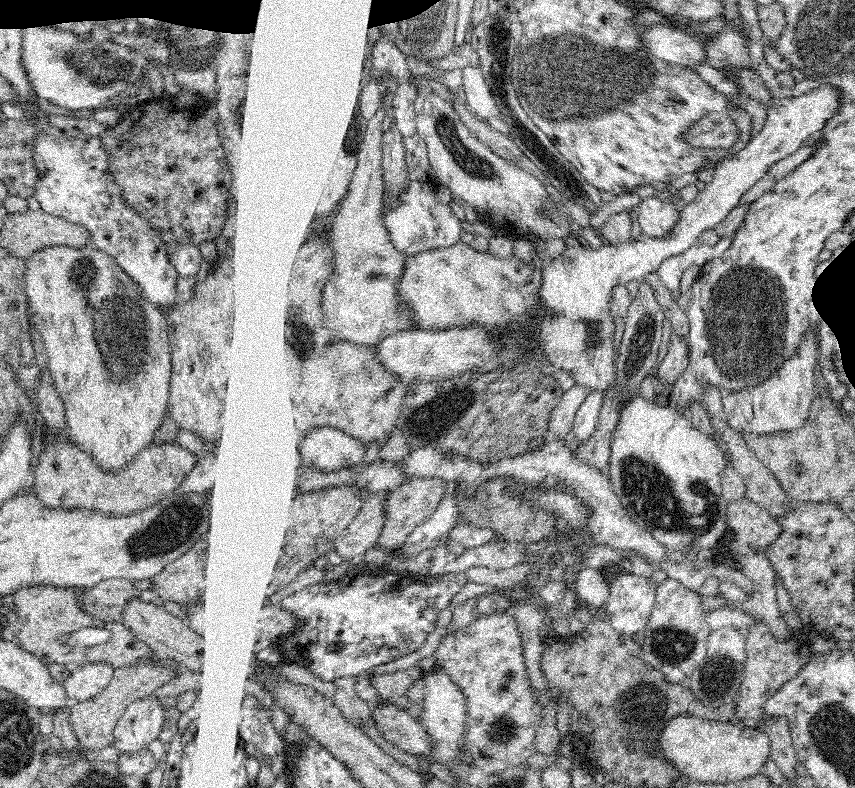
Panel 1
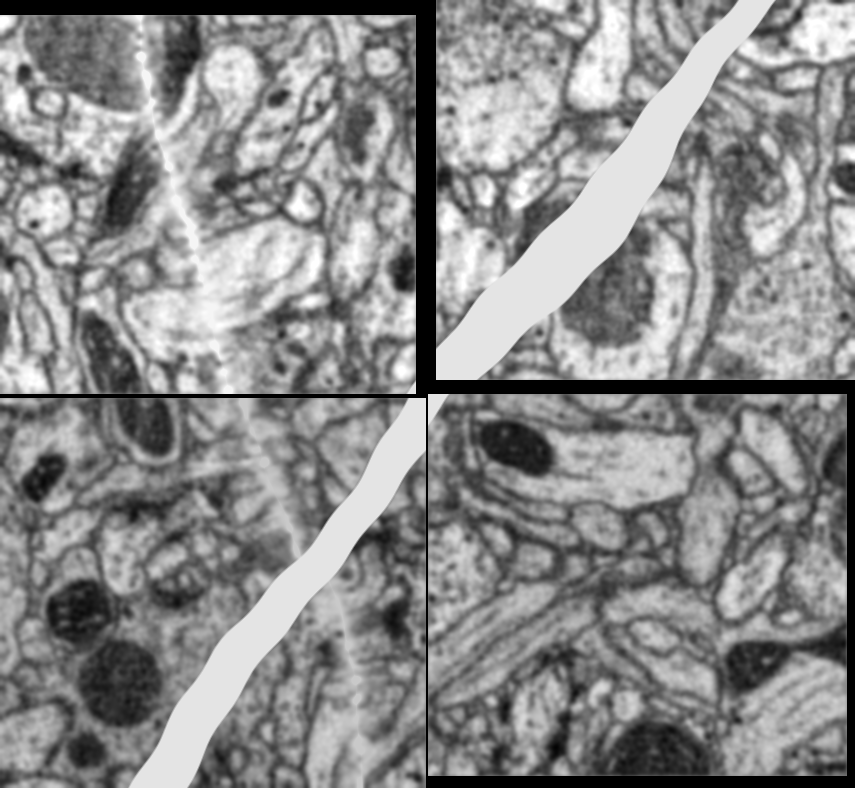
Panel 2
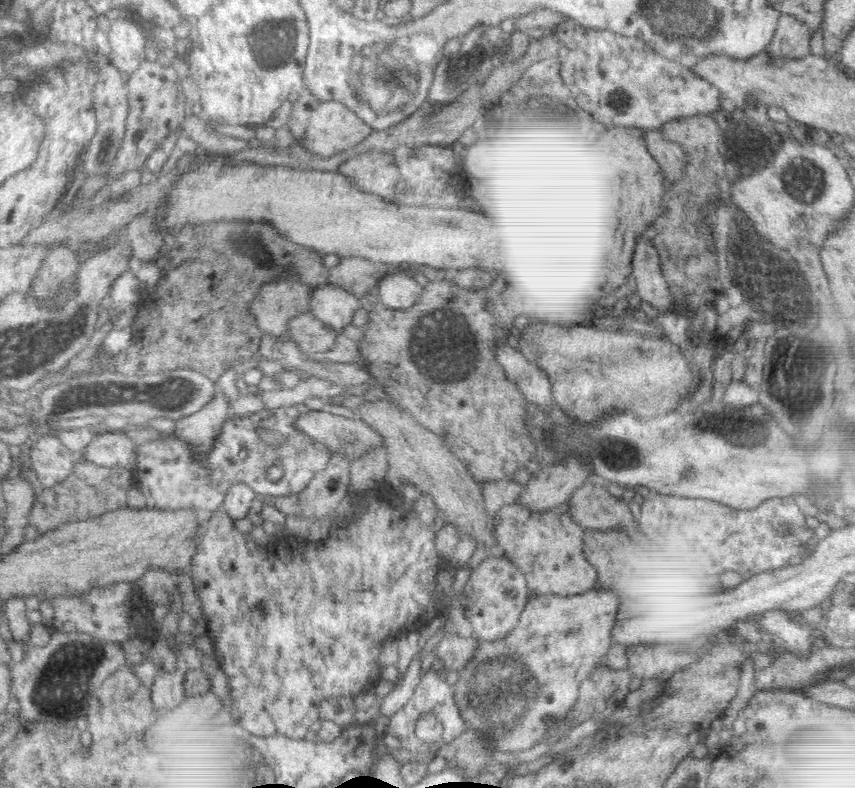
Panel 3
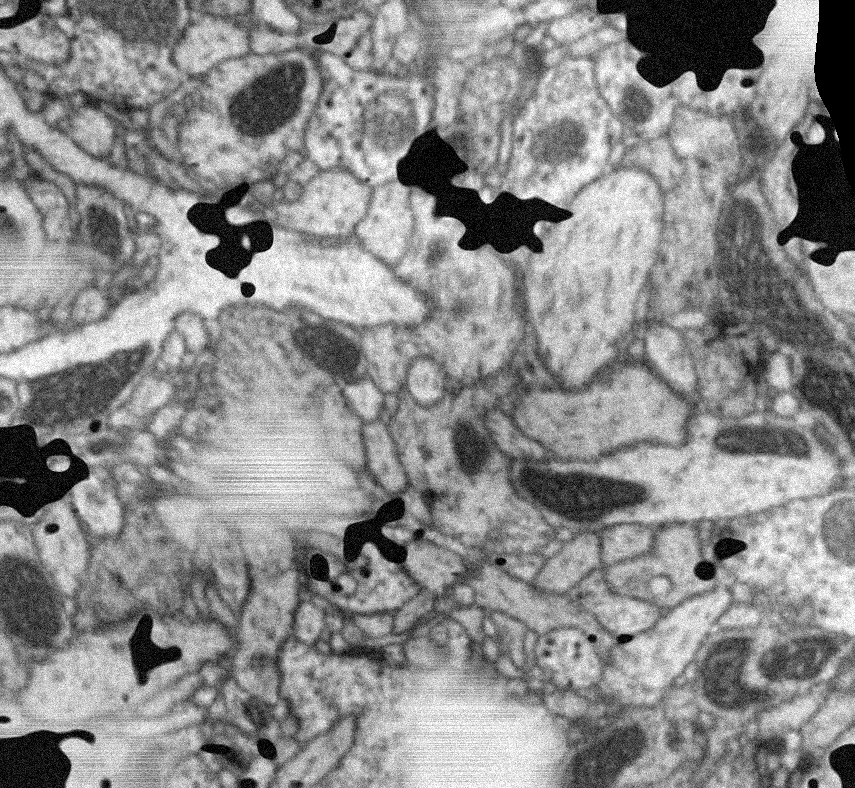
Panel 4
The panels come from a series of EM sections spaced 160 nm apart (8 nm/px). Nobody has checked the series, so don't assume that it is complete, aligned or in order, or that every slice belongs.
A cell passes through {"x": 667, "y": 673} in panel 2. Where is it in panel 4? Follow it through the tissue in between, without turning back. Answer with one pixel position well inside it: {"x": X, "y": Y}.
{"x": 495, "y": 589}

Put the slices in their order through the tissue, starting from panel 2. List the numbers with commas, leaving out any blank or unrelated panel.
2, 1, 4, 3

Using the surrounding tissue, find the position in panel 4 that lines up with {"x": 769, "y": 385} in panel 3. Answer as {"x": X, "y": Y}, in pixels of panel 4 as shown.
{"x": 798, "y": 398}

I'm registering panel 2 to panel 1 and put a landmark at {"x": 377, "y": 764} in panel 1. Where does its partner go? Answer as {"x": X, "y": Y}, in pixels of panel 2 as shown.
{"x": 377, "y": 731}

